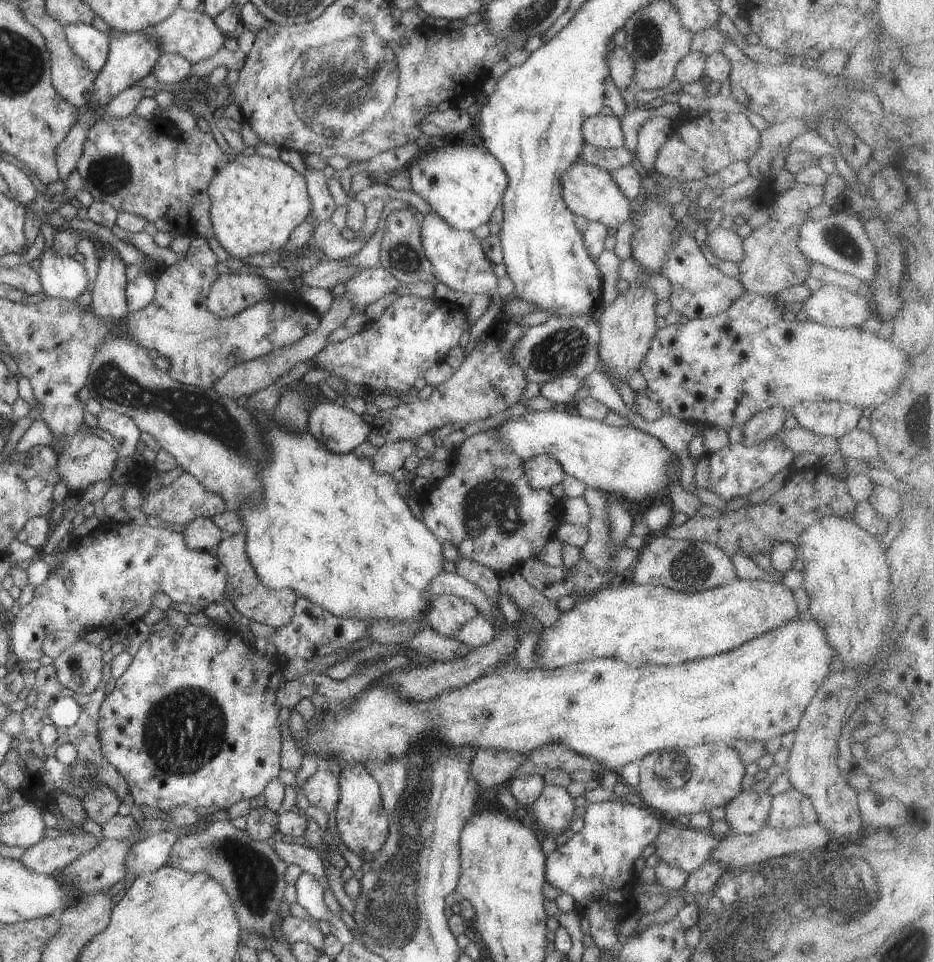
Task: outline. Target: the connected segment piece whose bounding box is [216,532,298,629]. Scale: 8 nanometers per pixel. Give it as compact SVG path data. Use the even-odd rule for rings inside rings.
M238 532L221 540L216 558L226 567L228 584L226 584L225 593L228 594L236 610L244 616L245 621L254 620L277 629L292 620L298 595L288 588L272 590L260 582L246 554L245 534Z

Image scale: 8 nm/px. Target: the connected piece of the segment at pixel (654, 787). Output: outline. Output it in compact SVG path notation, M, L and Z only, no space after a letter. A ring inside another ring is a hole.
M720 742L651 752L637 763L640 780L636 792L646 805L666 820L673 820L677 816L682 816L682 814L692 816L692 814L698 814L698 812L709 812L713 808L718 808L718 806L726 806L742 791L742 779L746 773L745 764L740 760L740 756L733 747Z

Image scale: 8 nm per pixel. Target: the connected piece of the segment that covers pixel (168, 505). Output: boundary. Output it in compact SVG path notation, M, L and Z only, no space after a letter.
M183 472L171 484L162 485L157 490L144 491L144 502L140 504L140 510L148 516L156 516L161 520L166 520L170 525L190 524L194 518L211 518L220 512L224 512L225 502L222 496L216 492L208 492L204 484L200 484L195 476L188 472Z

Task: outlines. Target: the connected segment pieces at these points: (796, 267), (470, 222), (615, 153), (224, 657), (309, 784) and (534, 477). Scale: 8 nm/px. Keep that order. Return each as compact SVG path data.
M796 183L785 190L767 209L770 221L767 225L752 231L744 241L744 259L739 262L739 280L746 291L767 296L776 295L785 288L804 283L810 276L811 261L798 248L798 230L806 222L806 214L812 208L818 208L820 214L824 200L824 186Z
M451 144L436 148L430 152L420 152L406 167L412 190L429 202L431 210L437 212L448 224L458 230L473 232L481 224L489 223L492 211L502 202L502 196L508 186L508 175L502 163L484 145Z
M586 142L582 145L580 156L580 159L586 163L603 168L609 173L614 169L630 164L634 158L636 156L623 146L620 148L596 148L596 146Z
M168 624L167 628L162 631L150 633L133 656L126 672L116 679L113 692L106 695L99 710L98 728L101 749L106 760L120 772L120 776L124 776L128 784L130 803L135 803L145 812L154 808L169 811L174 806L188 806L188 808L196 809L198 806L210 808L214 805L228 808L240 800L248 800L258 794L262 795L268 782L277 778L281 770L282 723L279 720L280 706L276 703L276 692L281 684L286 682L284 669L287 664L287 658L281 653L273 656L262 654L250 642L242 640L240 634L233 634L231 630L222 627L188 624L182 628L174 628Z
M324 766L320 767L308 780L298 783L296 788L303 790L313 809L322 808L324 812L330 814L339 804L339 777Z
M538 454L523 461L524 472L532 488L554 488L567 475L562 465L548 454Z

